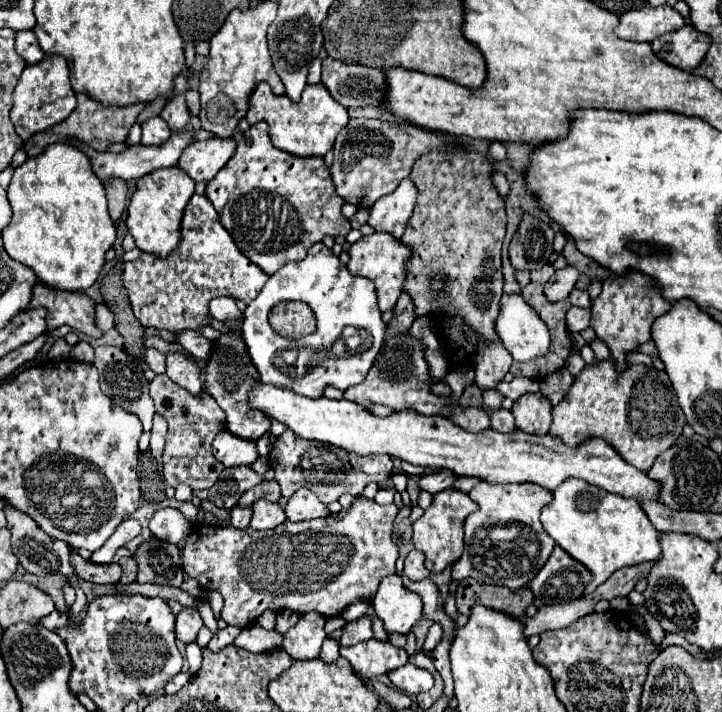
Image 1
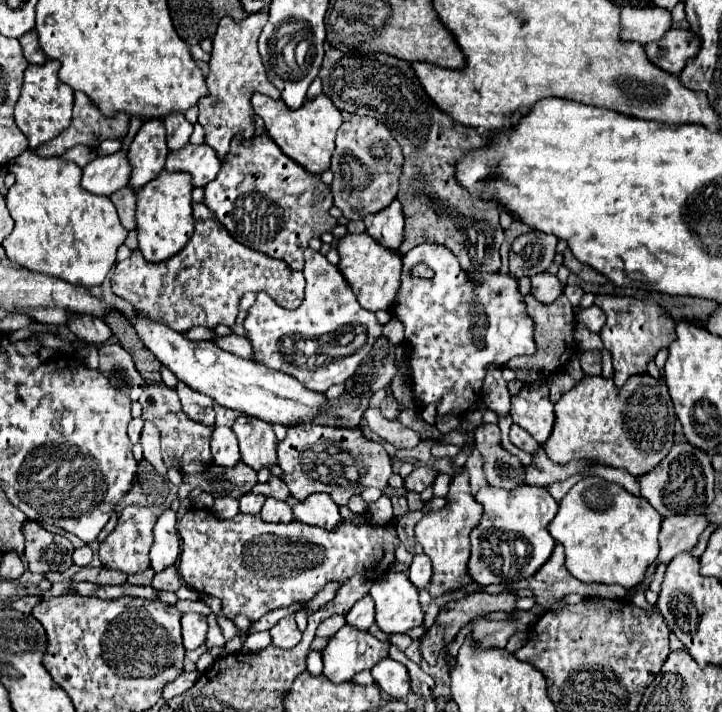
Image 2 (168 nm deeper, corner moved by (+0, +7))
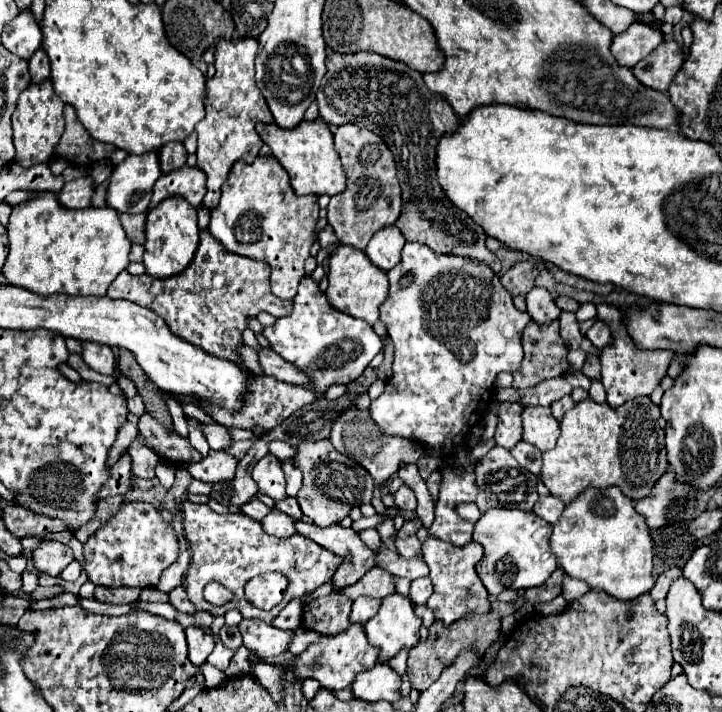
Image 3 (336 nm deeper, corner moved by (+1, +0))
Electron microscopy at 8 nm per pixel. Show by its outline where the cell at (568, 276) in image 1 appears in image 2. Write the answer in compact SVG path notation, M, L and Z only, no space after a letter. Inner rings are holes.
M538 273L532 277L532 295L544 303L544 305L550 305L554 303L560 295L562 295L562 285L560 281L556 279L556 275L550 275L550 273Z

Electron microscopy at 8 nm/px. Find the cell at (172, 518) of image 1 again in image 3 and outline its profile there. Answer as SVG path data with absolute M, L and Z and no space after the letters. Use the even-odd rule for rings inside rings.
M183 550L183 552L179 552L177 560L175 560L169 568L163 570L161 580L159 580L159 584L157 584L157 588L159 588L161 592L169 592L171 588L183 584L183 574L185 574L185 570L187 570L187 566L189 566L189 558L191 558L189 552Z

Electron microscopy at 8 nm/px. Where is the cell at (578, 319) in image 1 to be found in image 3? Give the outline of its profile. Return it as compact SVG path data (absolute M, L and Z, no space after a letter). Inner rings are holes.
M595 320L595 324L587 330L587 338L591 340L593 346L597 346L599 350L605 348L611 342L611 334L609 334L609 326L603 320Z

